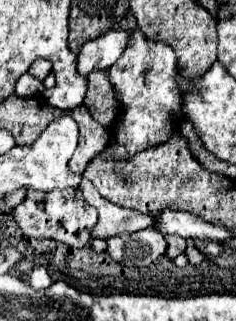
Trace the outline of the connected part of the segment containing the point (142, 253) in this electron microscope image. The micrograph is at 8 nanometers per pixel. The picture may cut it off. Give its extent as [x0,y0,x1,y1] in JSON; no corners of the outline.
[107,229,165,267]

